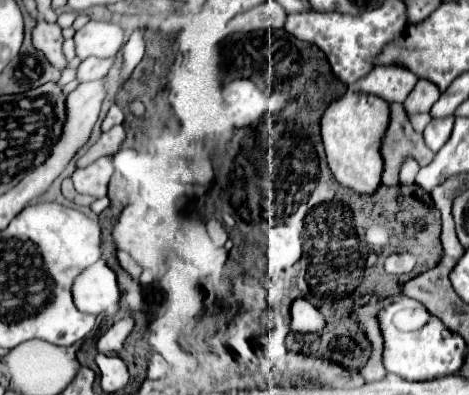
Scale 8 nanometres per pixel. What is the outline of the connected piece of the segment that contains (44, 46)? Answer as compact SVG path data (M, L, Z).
M39 20L37 26L33 28L33 48L39 50L51 64L55 64L59 70L65 66L65 58L61 54L61 44L63 44L63 36L61 36L61 28L57 24Z

